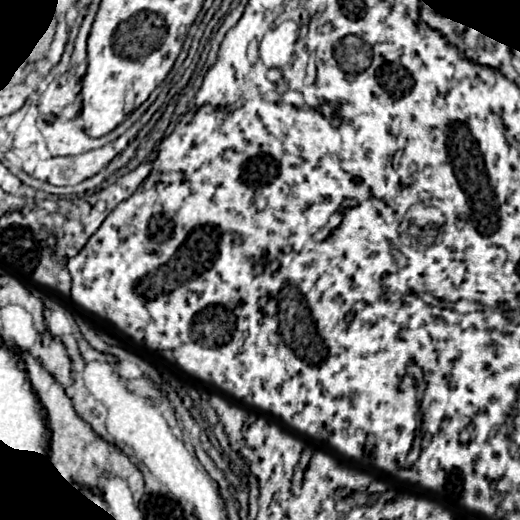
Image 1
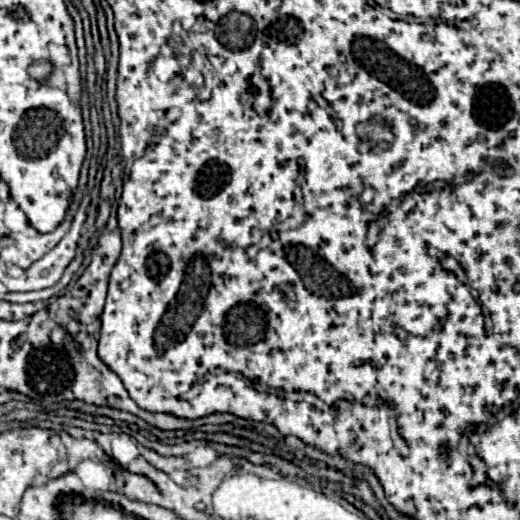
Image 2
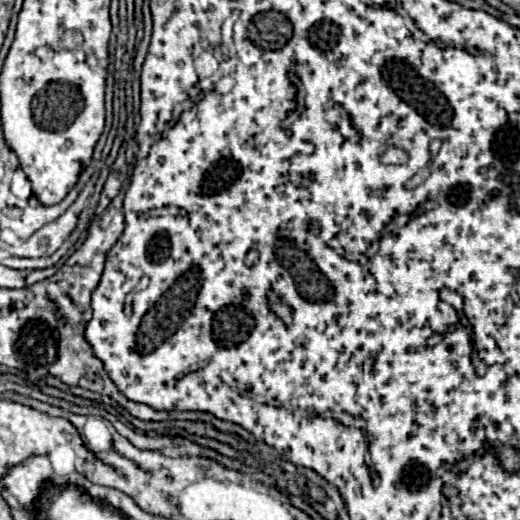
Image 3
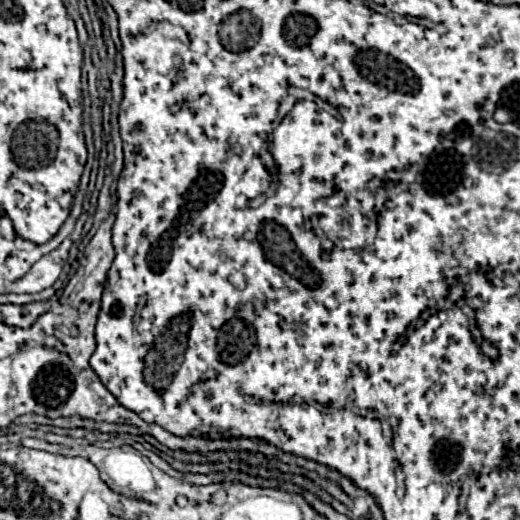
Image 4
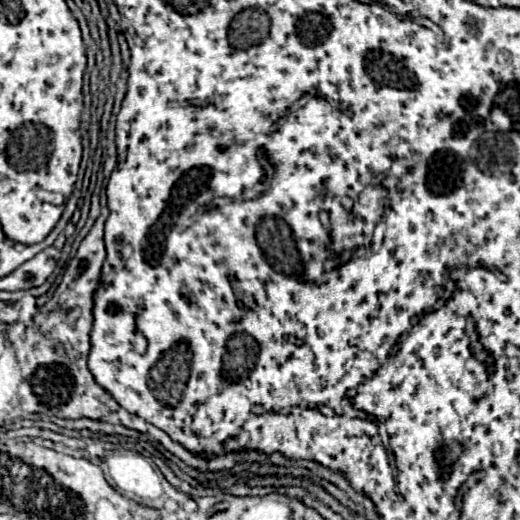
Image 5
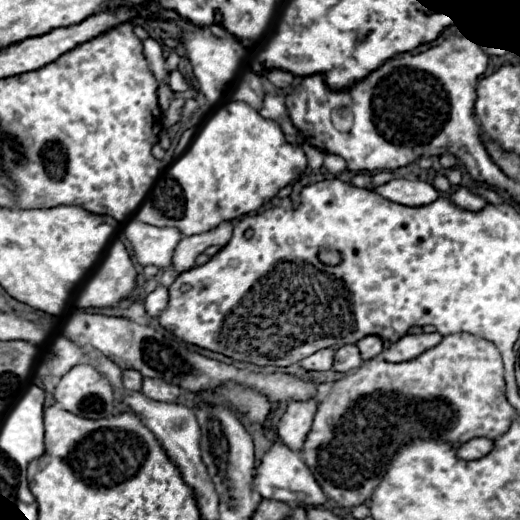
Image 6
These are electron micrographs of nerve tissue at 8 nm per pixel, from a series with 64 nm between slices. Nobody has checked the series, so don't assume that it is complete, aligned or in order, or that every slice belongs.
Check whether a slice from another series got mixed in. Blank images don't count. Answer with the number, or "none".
6

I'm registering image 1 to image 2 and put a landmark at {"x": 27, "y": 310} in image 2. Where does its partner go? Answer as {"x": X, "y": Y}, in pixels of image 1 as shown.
{"x": 26, "y": 196}

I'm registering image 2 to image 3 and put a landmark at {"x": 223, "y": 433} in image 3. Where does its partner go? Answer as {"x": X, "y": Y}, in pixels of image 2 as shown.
{"x": 248, "y": 437}

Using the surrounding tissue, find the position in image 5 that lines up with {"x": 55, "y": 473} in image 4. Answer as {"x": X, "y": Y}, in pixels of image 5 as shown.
{"x": 62, "y": 465}

